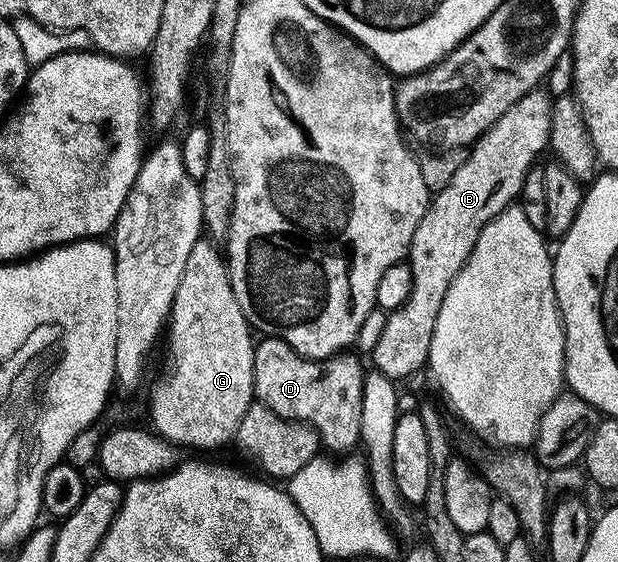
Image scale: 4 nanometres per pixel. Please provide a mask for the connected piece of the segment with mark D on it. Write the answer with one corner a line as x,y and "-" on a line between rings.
262,337
254,344
254,399
257,402
268,405
268,409
272,409
272,413
276,413
280,417
285,419
294,419
297,423
309,423
311,427
315,427
318,430
320,436
320,443
327,452
330,453
350,453
354,446
359,446
361,437
361,405
363,404
364,394
364,381
365,374
364,368
362,369
362,363
357,359
357,354
354,353
339,353
337,355
331,355
328,359
309,359
304,357
300,353
296,353
296,349
292,349
292,345
288,345
288,341
283,339
276,339
273,337

